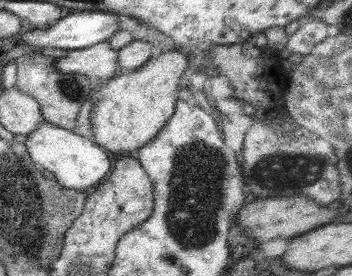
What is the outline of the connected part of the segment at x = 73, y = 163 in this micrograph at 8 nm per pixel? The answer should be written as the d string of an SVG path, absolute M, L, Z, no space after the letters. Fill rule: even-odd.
M40 122L30 134L26 134L24 144L30 162L47 176L51 175L63 188L85 192L91 187L96 188L100 180L110 173L110 160L98 145L54 124Z

